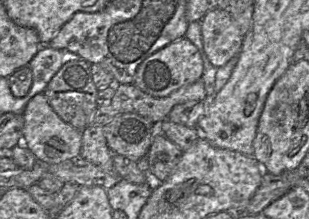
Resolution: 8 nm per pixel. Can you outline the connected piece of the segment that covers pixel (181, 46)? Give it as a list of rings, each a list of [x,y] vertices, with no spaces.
[[[186,37],[156,51],[137,68],[134,85],[153,97],[166,97],[185,85],[201,80],[203,61],[198,48]]]

